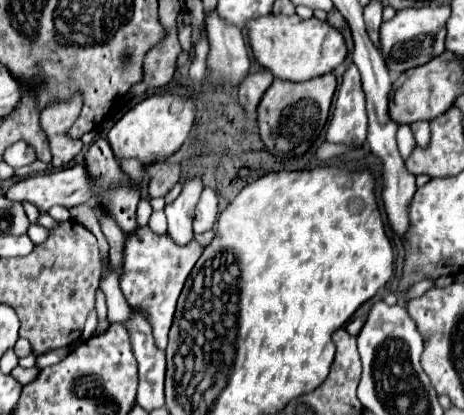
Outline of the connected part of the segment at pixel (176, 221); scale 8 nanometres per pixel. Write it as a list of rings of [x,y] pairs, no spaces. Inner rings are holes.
[[[189,178],[183,184],[183,192],[173,204],[165,206],[167,222],[169,222],[169,236],[179,246],[185,246],[193,240],[193,210],[201,196],[203,184],[201,178]]]

